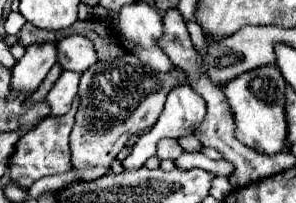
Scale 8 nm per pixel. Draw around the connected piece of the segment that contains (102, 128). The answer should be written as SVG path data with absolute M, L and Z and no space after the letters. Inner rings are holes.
M125 54L109 62L95 62L83 72L77 92L81 104L71 132L73 170L77 172L75 182L91 182L105 176L127 138L143 128L151 130L155 126L155 120L163 112L167 92L171 92L175 84L189 84L187 74L181 68L161 74L147 68L135 54Z

